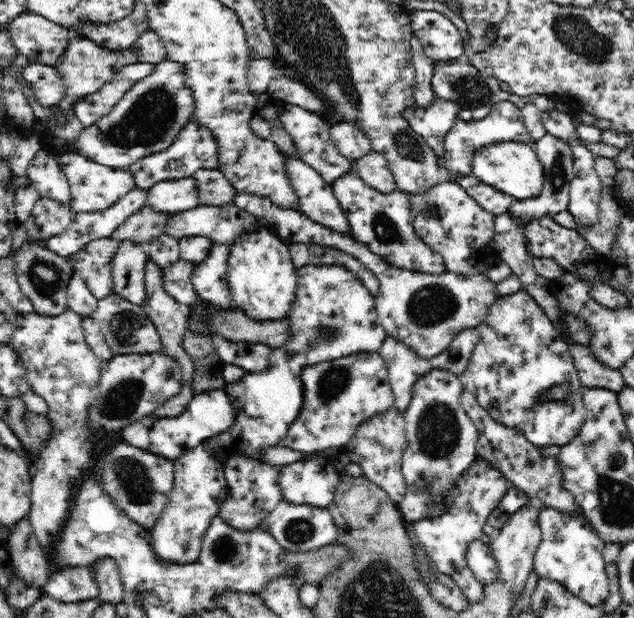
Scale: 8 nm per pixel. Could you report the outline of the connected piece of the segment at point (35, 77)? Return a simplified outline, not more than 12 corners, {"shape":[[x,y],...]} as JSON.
{"shape":[[30,62],[19,71],[39,104],[63,102],[55,66]]}

